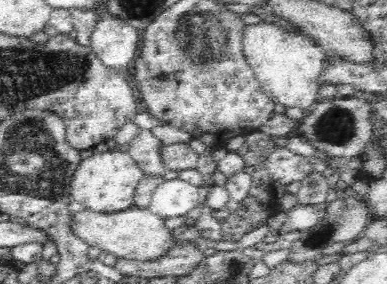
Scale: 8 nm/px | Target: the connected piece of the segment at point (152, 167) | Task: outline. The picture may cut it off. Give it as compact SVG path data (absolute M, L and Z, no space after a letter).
M140 129L130 141L128 153L135 159L144 175L163 177L166 167L163 165L159 146L161 141L153 136L151 130Z

